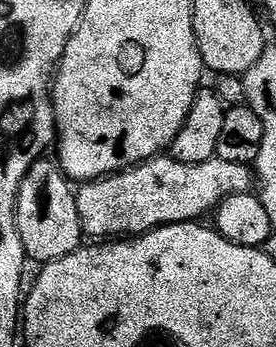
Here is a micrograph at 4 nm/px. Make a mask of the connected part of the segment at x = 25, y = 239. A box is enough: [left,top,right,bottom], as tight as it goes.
[16,159,85,263]

